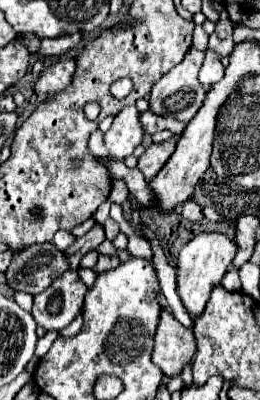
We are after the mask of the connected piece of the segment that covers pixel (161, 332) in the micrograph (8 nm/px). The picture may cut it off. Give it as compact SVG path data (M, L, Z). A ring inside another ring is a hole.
M165 308L161 310L153 362L163 370L165 376L177 376L187 362L193 362L195 356L195 338L179 320L171 316Z

